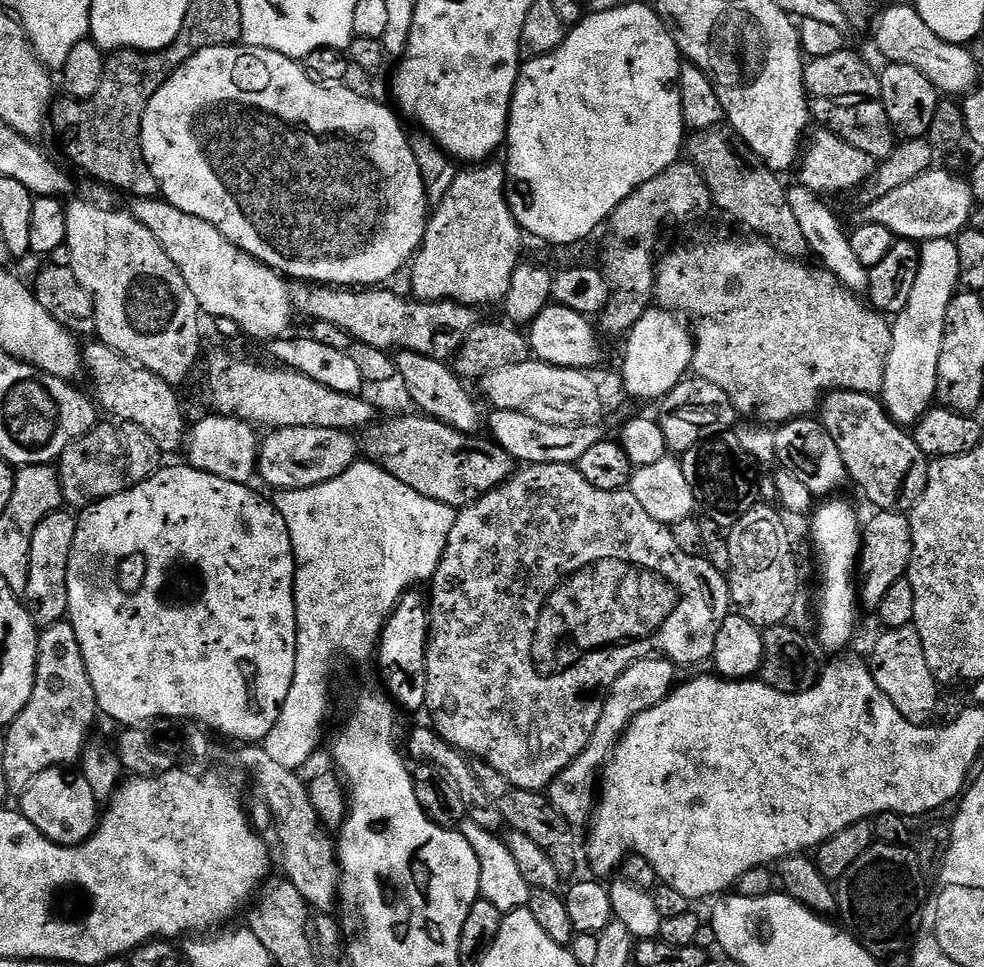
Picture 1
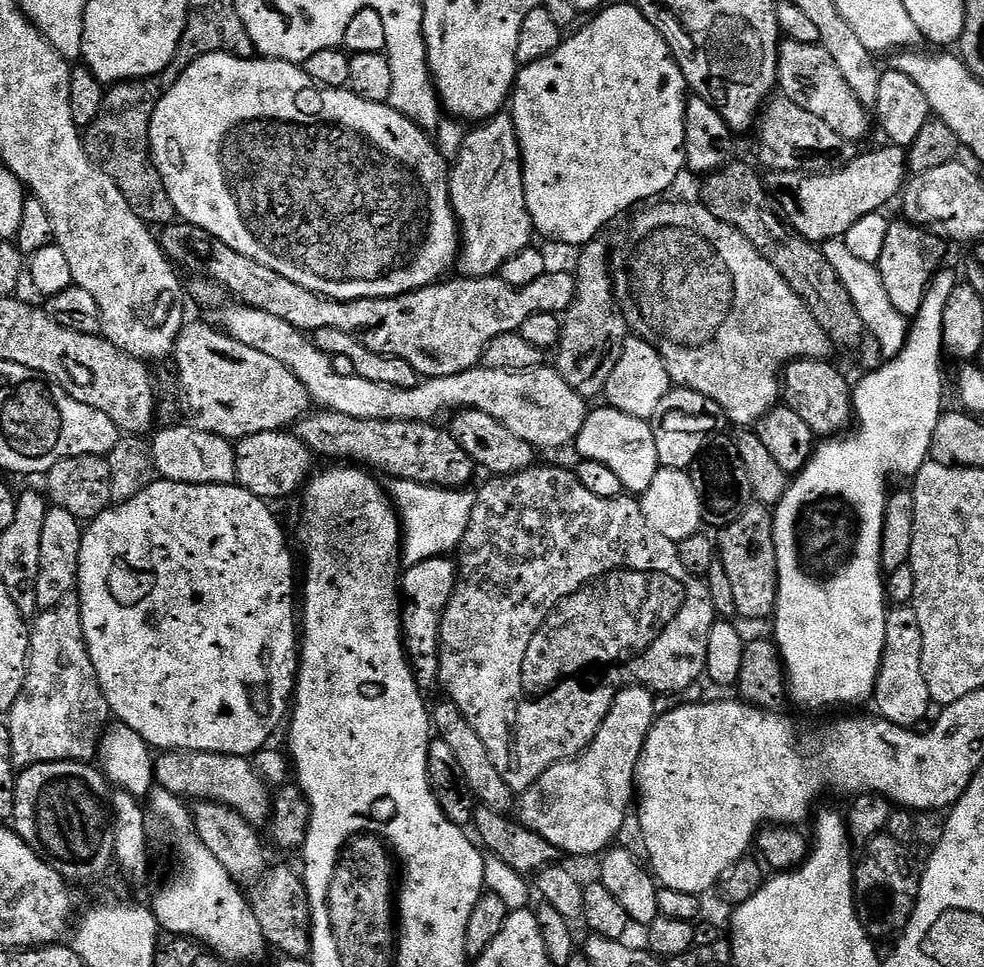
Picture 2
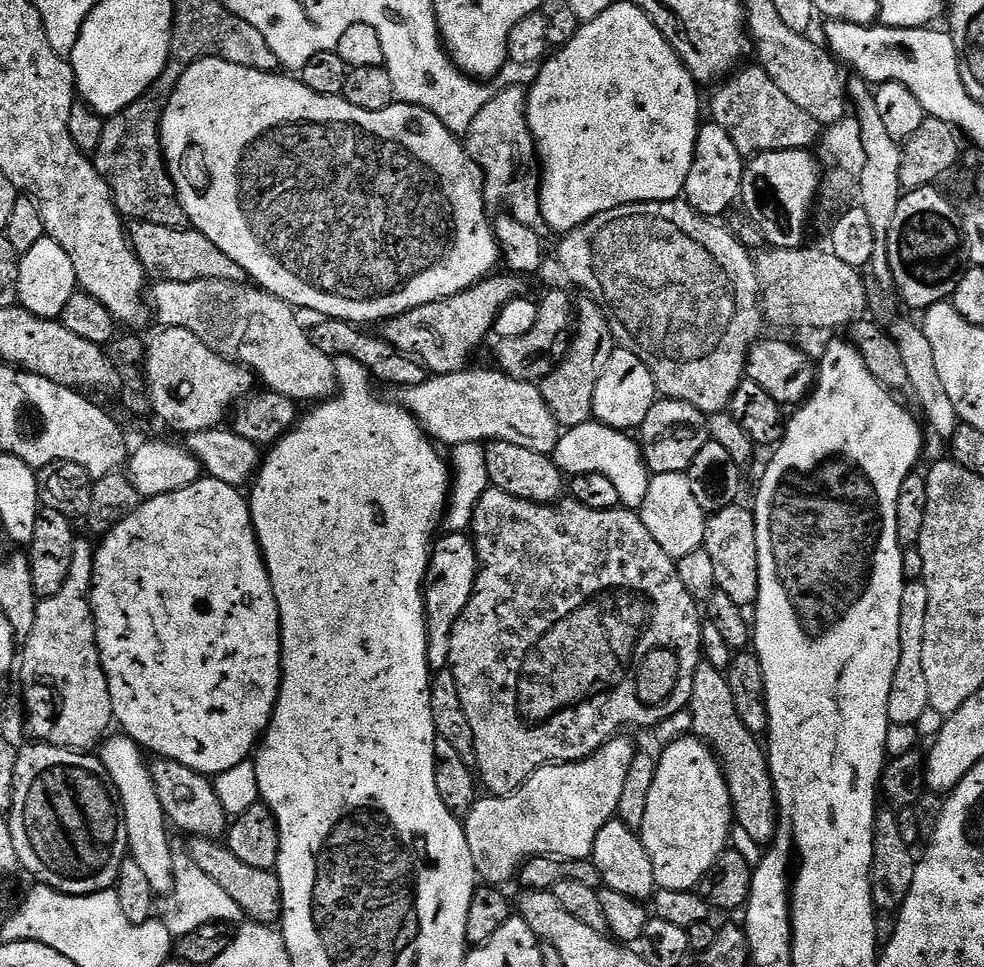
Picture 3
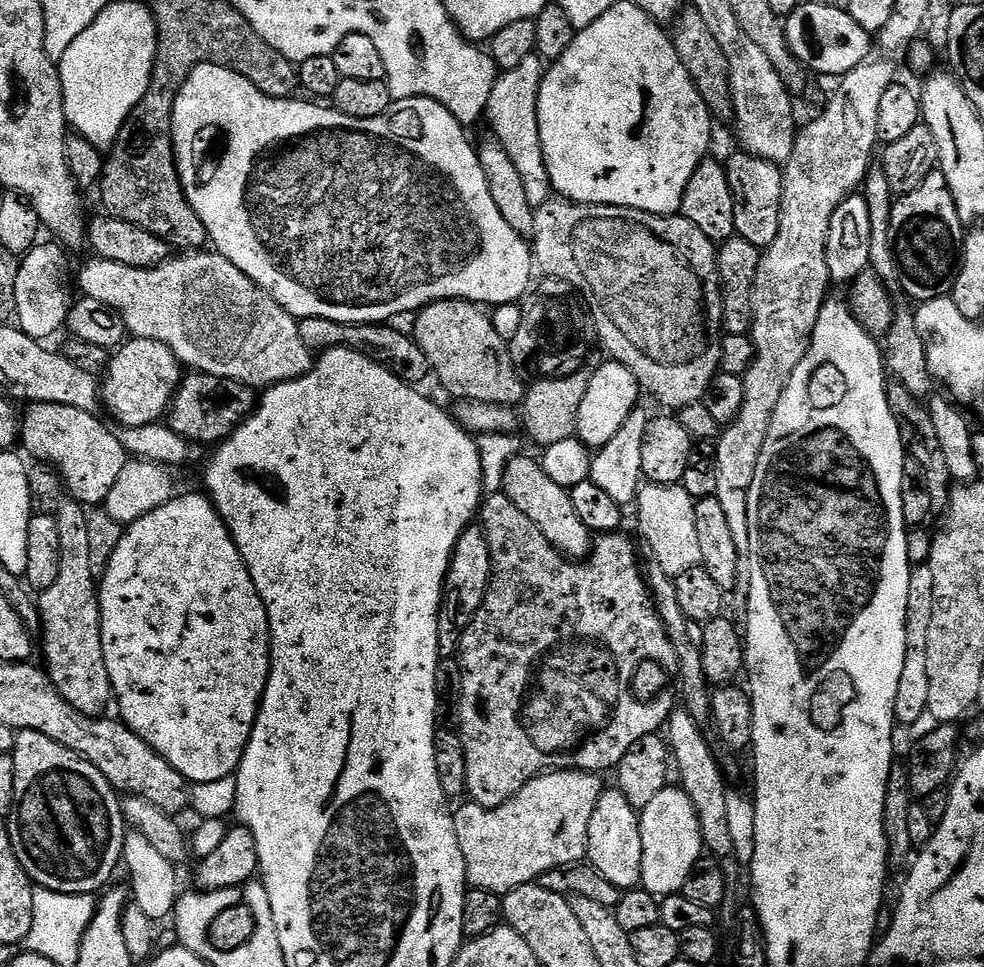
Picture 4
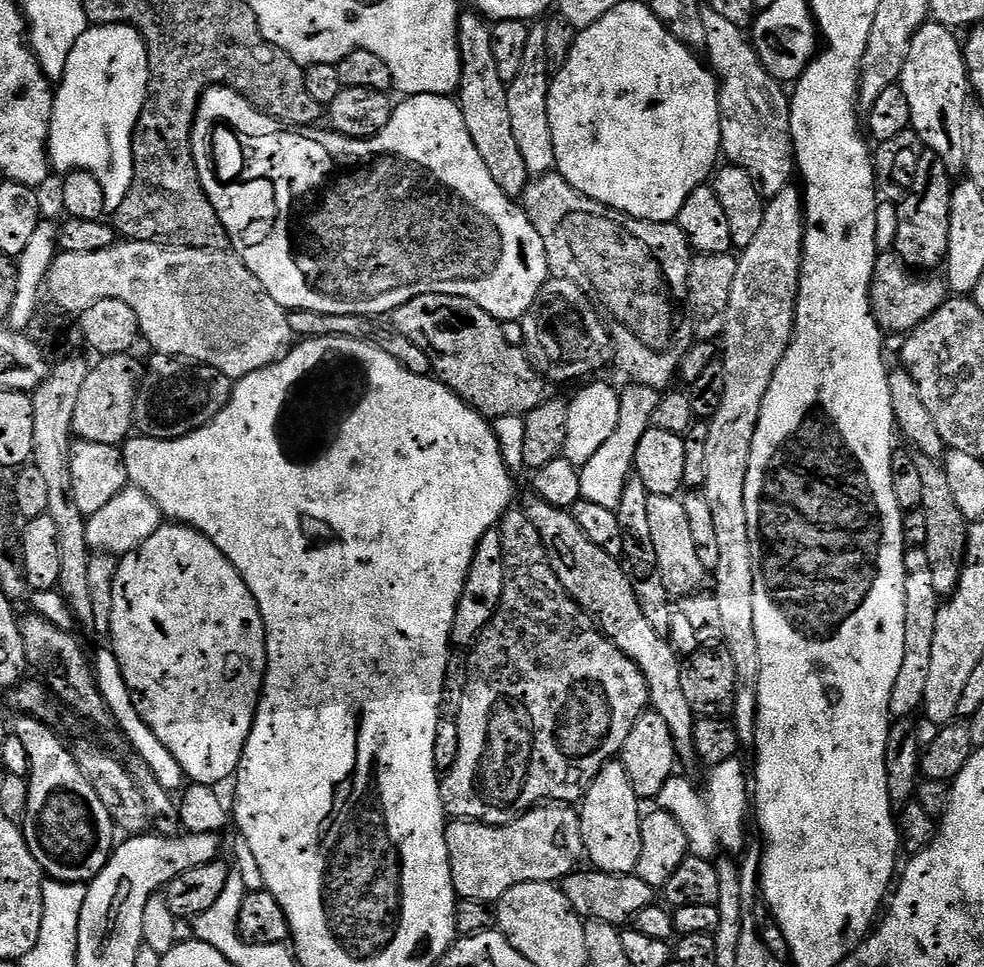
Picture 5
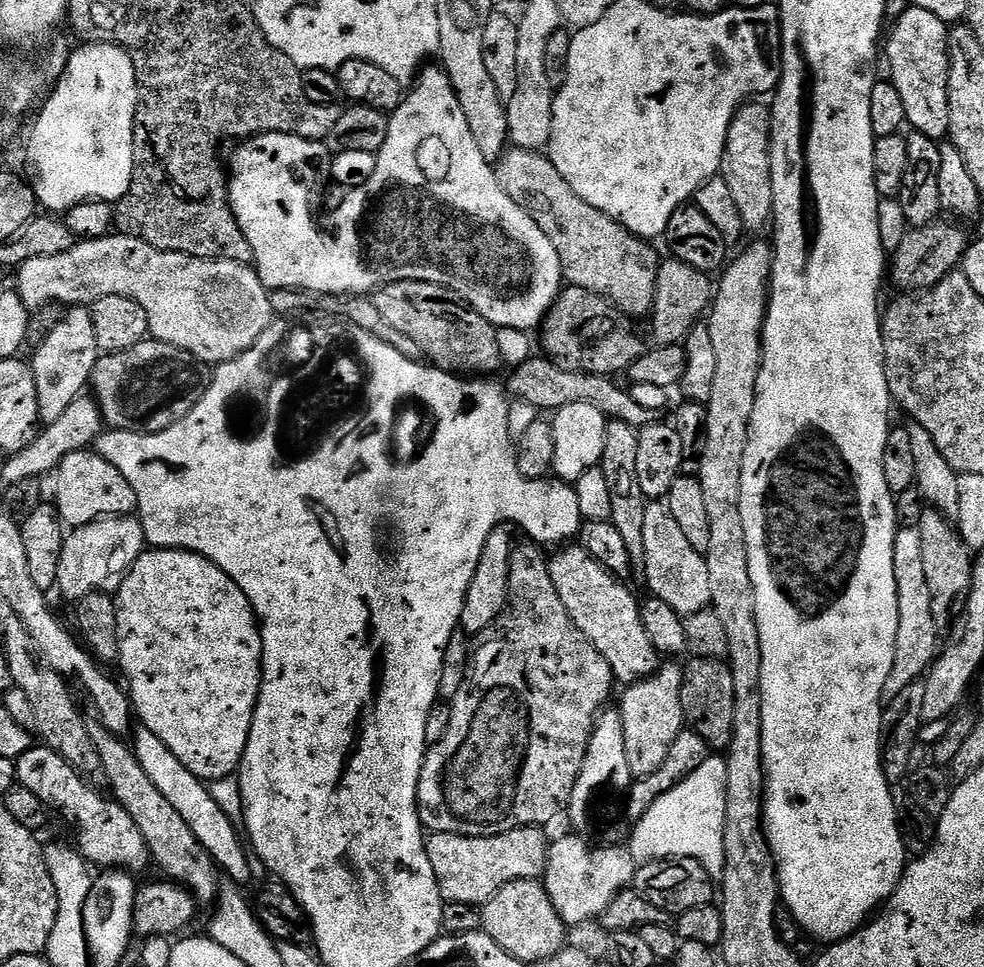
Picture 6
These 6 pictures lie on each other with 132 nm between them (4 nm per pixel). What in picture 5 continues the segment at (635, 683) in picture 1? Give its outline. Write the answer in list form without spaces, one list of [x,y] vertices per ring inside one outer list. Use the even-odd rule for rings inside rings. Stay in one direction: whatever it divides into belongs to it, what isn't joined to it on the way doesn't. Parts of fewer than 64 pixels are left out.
[[[548,802],[533,807],[508,824],[478,824],[475,820],[453,819],[446,827],[448,861],[456,895],[462,900],[495,902],[519,884],[563,881],[577,871],[584,852],[580,813],[575,807]]]

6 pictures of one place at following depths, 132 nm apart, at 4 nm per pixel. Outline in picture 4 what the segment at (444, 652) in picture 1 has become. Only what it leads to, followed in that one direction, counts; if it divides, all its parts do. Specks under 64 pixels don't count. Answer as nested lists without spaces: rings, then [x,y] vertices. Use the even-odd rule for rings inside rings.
[[[503,491],[485,495],[478,513],[478,523],[486,534],[486,542],[490,542],[490,558],[492,559],[492,577],[486,590],[486,598],[478,610],[478,614],[470,622],[466,634],[460,643],[458,659],[462,686],[458,690],[458,731],[462,738],[462,746],[466,750],[466,786],[467,795],[471,803],[480,804],[483,808],[497,808],[502,806],[526,782],[530,782],[545,770],[575,770],[577,772],[595,772],[615,769],[622,762],[626,750],[638,742],[638,738],[655,736],[667,725],[678,704],[678,654],[674,654],[674,646],[670,646],[670,638],[660,621],[660,614],[656,611],[656,602],[652,598],[648,581],[640,576],[640,556],[636,553],[636,544],[630,537],[624,536],[623,531],[606,532],[595,537],[590,555],[586,562],[569,560],[563,556],[554,545],[546,542],[546,534],[506,498]],[[620,612],[644,612],[644,632],[628,616]],[[644,660],[644,702],[638,702],[634,696],[634,676],[636,666]]]

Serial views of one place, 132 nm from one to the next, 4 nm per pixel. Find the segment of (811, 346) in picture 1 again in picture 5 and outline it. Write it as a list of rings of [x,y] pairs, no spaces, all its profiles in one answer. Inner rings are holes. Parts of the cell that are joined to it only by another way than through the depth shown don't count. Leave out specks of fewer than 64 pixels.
[[[549,174],[533,179],[525,189],[522,197],[522,207],[524,212],[530,218],[530,222],[534,226],[534,230],[538,230],[538,234],[542,234],[542,246],[546,246],[546,254],[548,255],[548,270],[555,279],[569,280],[574,282],[596,306],[597,312],[604,318],[604,323],[608,329],[608,335],[612,338],[612,347],[614,349],[615,363],[620,363],[622,371],[628,375],[629,381],[641,384],[642,386],[650,386],[657,390],[664,390],[669,387],[668,383],[672,379],[677,379],[682,348],[672,344],[672,315],[675,314],[676,308],[672,305],[672,291],[675,288],[684,288],[688,283],[688,267],[692,265],[694,259],[694,249],[688,243],[686,234],[680,229],[679,223],[659,224],[658,222],[650,222],[649,220],[639,220],[633,216],[628,216],[624,212],[614,210],[610,206],[606,206],[602,202],[590,199],[586,194],[582,194],[578,190],[574,190],[574,186],[570,186],[566,182],[566,178],[559,174]]]

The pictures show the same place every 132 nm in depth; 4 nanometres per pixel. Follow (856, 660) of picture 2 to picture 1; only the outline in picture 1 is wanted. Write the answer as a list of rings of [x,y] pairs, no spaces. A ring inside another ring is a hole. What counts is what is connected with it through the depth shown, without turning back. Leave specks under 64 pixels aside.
[[[955,239],[926,240],[919,245],[920,269],[906,310],[892,324],[892,349],[886,362],[882,403],[901,426],[915,425],[933,407],[938,382],[938,358],[946,330],[946,310],[960,284],[958,246]],[[832,498],[811,513],[812,544],[816,547],[816,564],[820,567],[820,644],[832,654],[840,654],[856,632],[858,588],[854,583],[860,559],[862,520],[844,500]]]

